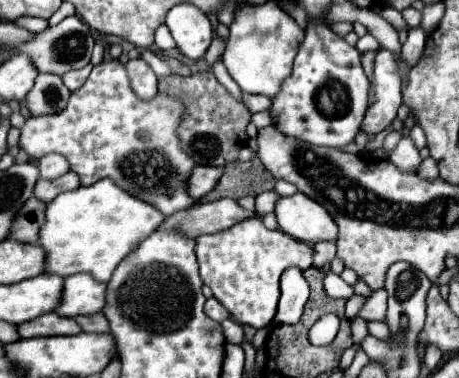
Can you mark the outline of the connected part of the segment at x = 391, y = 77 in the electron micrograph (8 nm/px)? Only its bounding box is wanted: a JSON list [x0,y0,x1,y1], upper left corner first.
[361,50,401,134]

